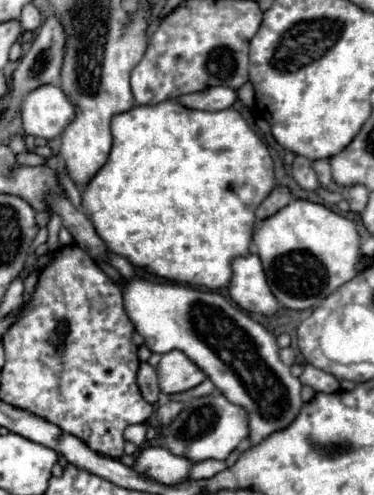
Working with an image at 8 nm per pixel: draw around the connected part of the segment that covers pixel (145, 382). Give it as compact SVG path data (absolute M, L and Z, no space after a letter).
M142 363L138 369L138 387L142 391L142 397L148 403L156 403L160 389L158 389L158 377L156 377L156 369L150 367L148 363Z

